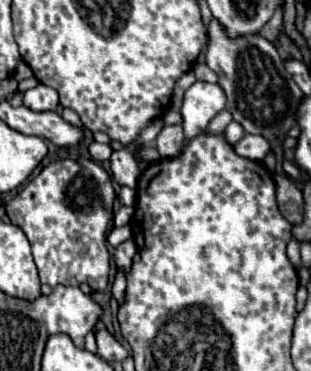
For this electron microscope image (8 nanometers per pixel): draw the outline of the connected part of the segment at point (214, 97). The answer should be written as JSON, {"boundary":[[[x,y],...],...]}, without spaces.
{"boundary":[[[195,81],[185,91],[181,105],[185,139],[191,139],[195,137],[195,133],[201,133],[223,107],[225,107],[225,93],[219,85]]]}

